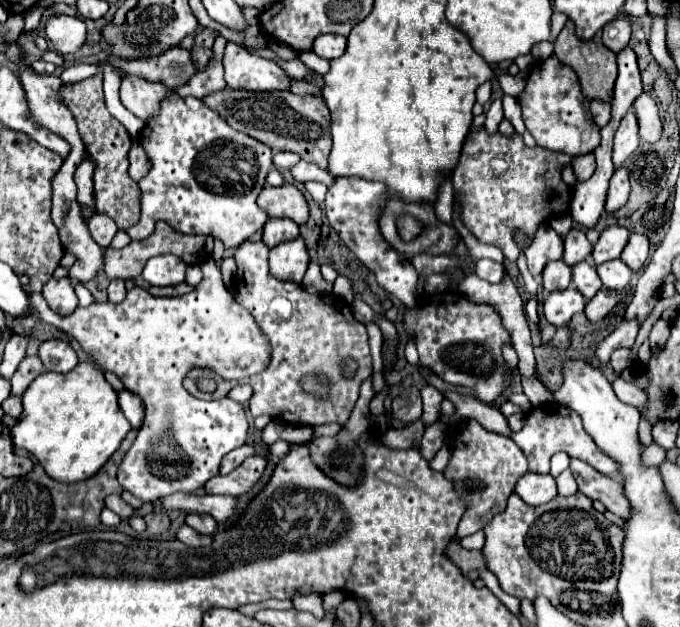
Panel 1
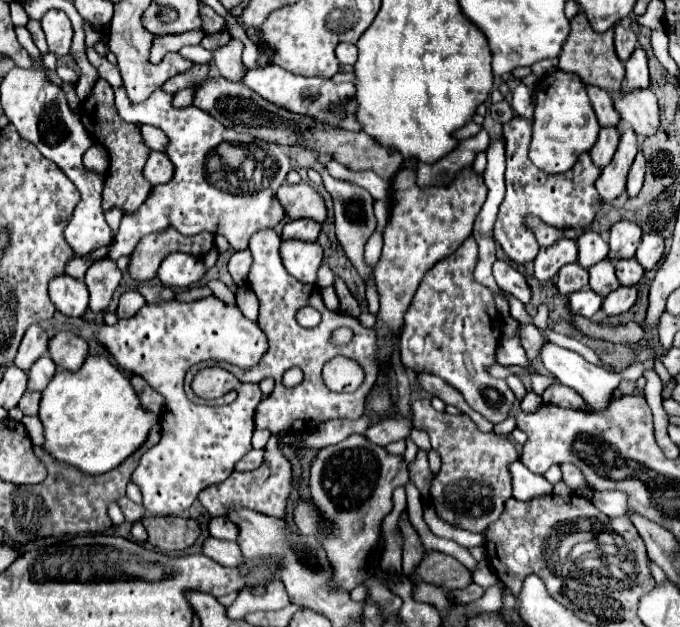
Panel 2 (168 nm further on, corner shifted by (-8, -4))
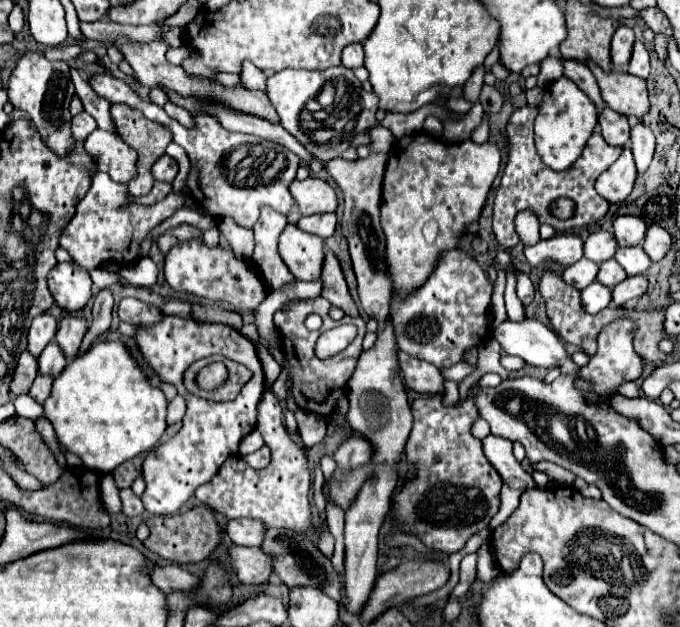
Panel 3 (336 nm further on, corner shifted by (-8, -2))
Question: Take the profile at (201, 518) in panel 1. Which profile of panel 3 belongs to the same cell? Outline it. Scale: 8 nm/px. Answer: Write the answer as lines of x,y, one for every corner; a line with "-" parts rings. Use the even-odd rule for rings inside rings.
234,518
226,524
226,534
234,544
240,546
260,546
260,538
264,534
264,524
250,518

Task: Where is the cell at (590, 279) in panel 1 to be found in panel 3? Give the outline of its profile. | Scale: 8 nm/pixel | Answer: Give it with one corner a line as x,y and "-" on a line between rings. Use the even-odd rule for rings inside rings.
610,258
610,260
606,260
606,262
600,264
600,270
598,270
596,282
604,284
604,286
608,286
608,288
614,288
614,286
620,284
624,278
626,278
624,268
622,268
614,258

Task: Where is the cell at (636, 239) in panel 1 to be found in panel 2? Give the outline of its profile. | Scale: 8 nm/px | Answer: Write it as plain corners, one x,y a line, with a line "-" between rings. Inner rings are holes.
644,234
636,252
636,260
644,270
652,270
664,254
664,238
658,234

